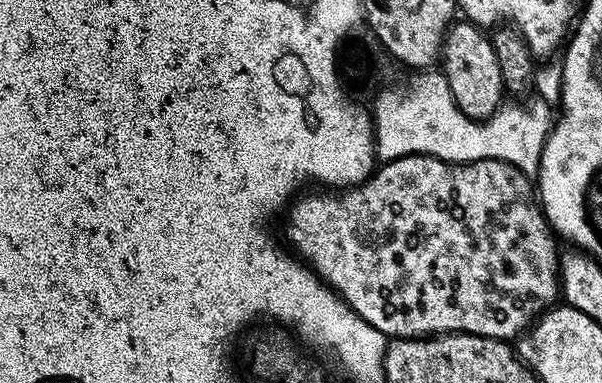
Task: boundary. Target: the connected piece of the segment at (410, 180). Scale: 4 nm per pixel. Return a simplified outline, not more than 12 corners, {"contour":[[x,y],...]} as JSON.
{"contour":[[385,161],[289,247],[387,338],[513,341],[560,296],[531,177]]}

